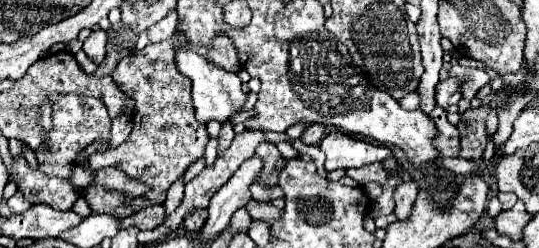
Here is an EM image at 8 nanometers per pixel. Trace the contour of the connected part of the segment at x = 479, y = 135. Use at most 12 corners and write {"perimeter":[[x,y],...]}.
{"perimeter":[[469,107],[457,125],[461,155],[481,159],[491,107]]}

